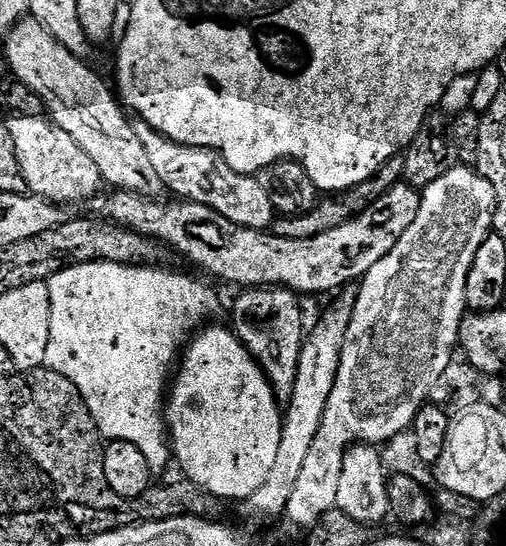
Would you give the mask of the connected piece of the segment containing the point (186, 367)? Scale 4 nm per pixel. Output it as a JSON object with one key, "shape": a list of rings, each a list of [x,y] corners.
{"shape":[[[228,326],[208,327],[184,348],[183,358],[176,368],[167,395],[165,417],[171,455],[175,463],[181,466],[185,474],[182,476],[188,482],[199,485],[222,501],[247,501],[259,489],[259,485],[267,481],[267,473],[271,473],[271,465],[275,465],[275,456],[279,454],[283,411],[261,366],[237,340],[232,330]]]}

